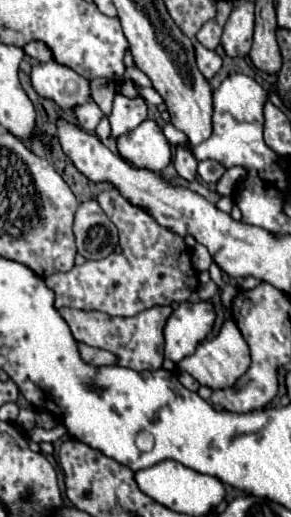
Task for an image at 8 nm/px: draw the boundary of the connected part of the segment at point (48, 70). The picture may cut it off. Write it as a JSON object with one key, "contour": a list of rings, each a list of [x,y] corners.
{"contour":[[[55,60],[35,66],[31,72],[31,82],[41,98],[53,100],[63,110],[75,108],[91,96],[87,94],[87,80]]]}

